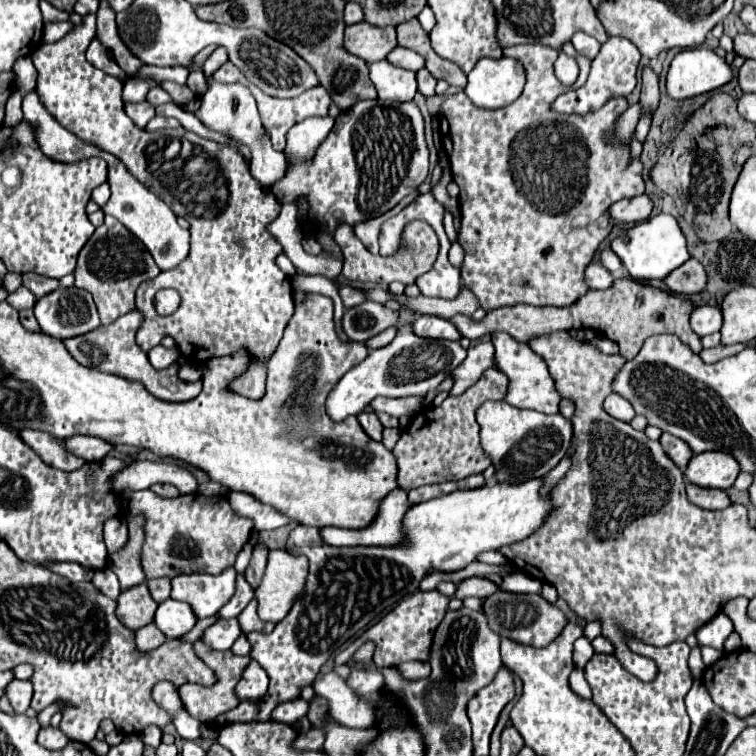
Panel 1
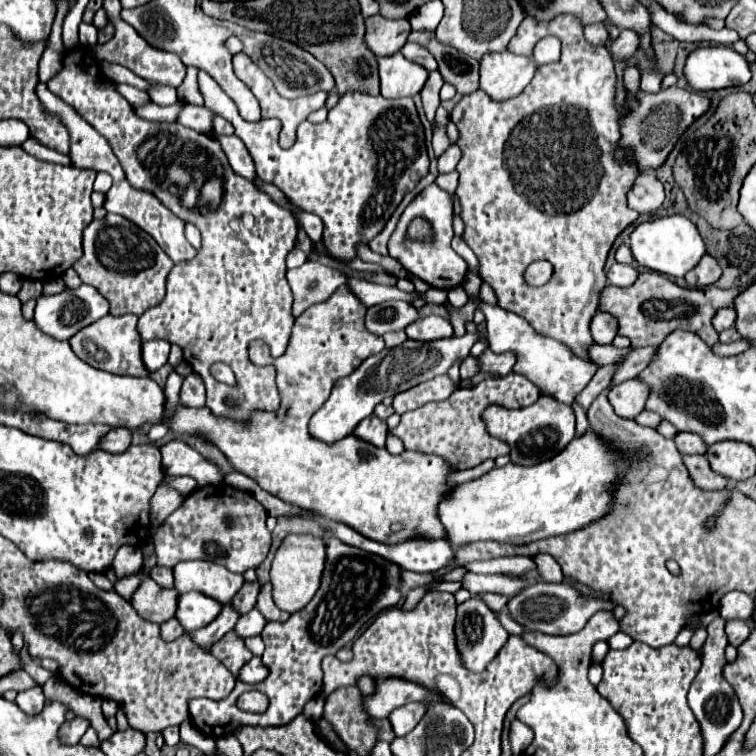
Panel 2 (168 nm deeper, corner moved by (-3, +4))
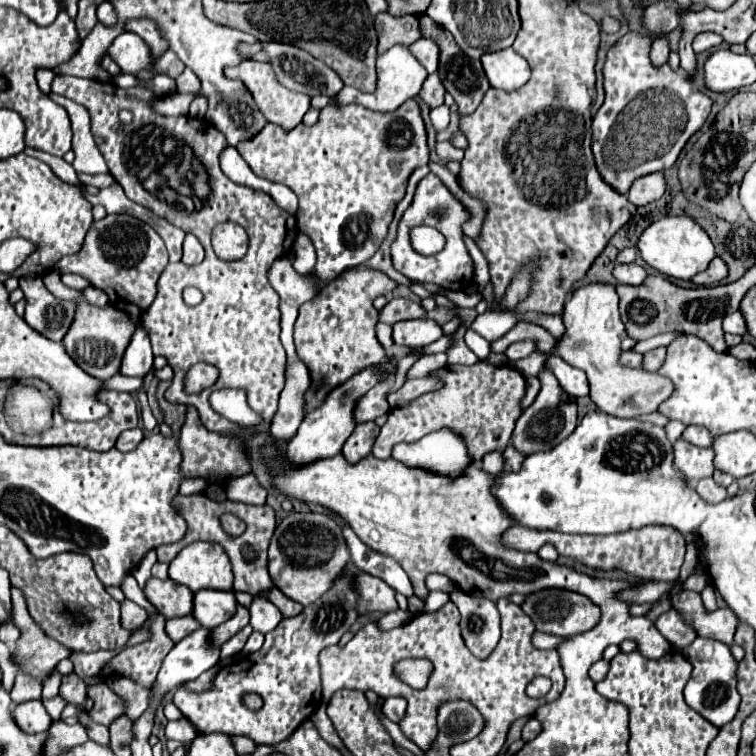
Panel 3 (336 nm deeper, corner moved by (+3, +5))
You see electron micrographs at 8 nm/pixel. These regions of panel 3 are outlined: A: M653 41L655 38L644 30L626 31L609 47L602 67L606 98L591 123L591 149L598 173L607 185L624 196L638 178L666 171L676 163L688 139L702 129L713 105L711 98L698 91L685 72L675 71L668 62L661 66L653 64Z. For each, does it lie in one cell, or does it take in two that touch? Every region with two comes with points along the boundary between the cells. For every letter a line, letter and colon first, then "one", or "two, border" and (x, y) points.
A: one

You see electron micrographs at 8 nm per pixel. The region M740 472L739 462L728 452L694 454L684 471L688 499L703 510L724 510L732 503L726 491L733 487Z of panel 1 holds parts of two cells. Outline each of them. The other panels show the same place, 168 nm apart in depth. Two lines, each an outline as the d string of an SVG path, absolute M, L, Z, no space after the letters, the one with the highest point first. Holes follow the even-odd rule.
M712 450L694 454L684 476L697 486L726 490L733 487L742 472L739 462L725 451Z
M686 481L686 493L691 503L703 510L724 510L732 503L726 490L697 486L689 481Z

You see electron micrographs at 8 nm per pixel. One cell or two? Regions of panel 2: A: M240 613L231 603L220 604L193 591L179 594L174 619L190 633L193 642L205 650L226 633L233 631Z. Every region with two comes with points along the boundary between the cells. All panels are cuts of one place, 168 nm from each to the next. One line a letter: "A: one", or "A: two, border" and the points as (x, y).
A: two, border (223, 605), (208, 623), (194, 629), (190, 633)

